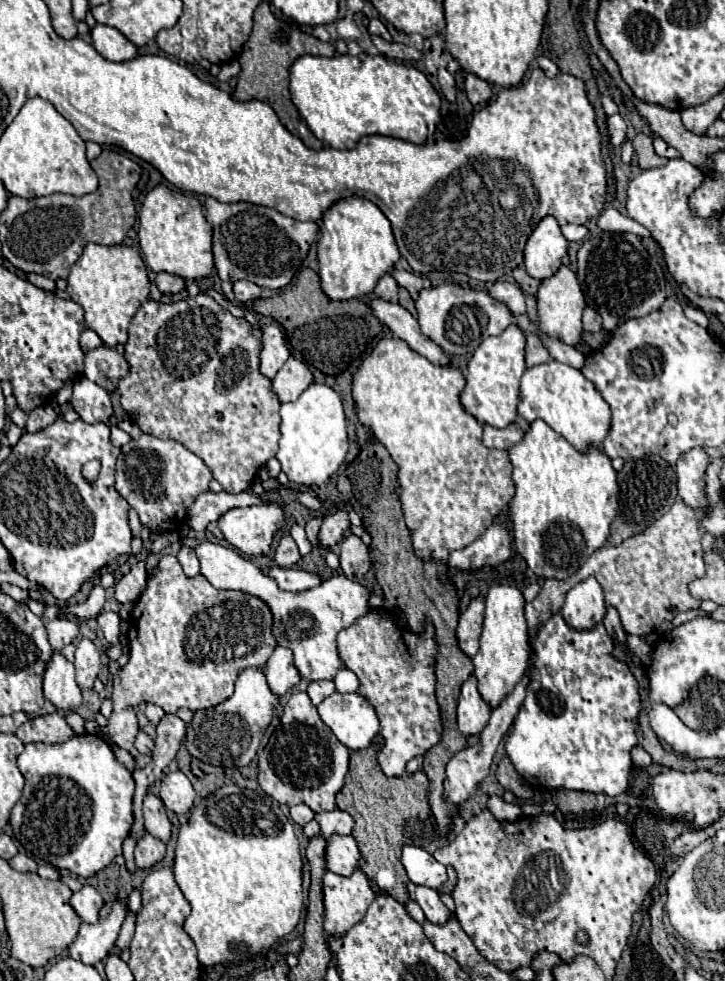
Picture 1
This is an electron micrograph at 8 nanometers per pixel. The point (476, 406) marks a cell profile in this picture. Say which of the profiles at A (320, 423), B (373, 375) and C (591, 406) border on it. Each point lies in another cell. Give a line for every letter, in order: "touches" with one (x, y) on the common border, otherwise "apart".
A: apart
B: touches (461, 401)
C: touches (519, 391)

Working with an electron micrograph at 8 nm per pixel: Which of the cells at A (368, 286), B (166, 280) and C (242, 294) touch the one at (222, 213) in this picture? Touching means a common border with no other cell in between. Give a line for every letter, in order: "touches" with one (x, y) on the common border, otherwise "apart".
A: touches (318, 230)
B: apart
C: touches (248, 280)

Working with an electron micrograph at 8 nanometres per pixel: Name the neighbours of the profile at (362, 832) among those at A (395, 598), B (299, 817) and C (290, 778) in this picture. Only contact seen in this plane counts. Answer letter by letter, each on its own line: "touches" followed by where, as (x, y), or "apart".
A: touches (429, 802)
B: apart
C: touches (343, 781)

